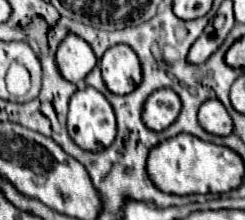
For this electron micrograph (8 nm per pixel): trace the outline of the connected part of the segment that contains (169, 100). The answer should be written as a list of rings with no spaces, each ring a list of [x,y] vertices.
[[[173,89],[155,91],[143,107],[143,123],[151,131],[163,131],[177,121],[181,113],[181,99]]]

